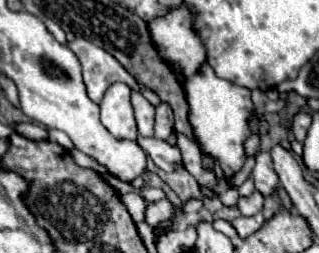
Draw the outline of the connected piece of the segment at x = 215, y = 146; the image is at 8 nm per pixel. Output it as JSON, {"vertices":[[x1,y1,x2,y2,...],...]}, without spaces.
{"vertices":[[205,62,191,78,185,80,185,94,189,96,189,120,193,120,193,132,197,132,197,140,201,140,201,146,205,152,209,152,221,166,227,178,233,178,235,172,241,170,245,162,245,150,243,142,251,134,249,130,249,116,253,114,253,102,251,102,251,92,247,88,241,88,225,78,219,78,213,68]]}

